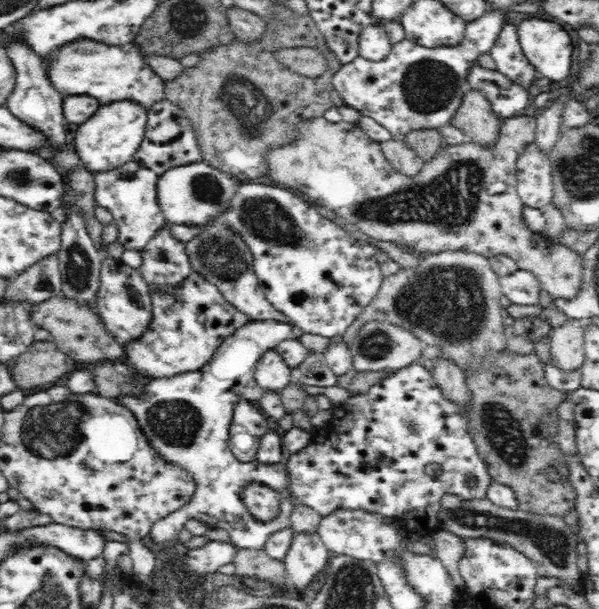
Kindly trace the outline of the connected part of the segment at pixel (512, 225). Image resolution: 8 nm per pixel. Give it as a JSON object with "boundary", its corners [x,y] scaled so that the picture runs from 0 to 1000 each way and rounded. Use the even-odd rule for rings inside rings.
{"boundary":[[[856,190],[838,199],[836,207],[831,210],[828,228],[810,238],[800,235],[800,232],[776,230],[773,235],[761,238],[743,236],[730,250],[730,256],[720,263],[720,266],[708,266],[706,281],[703,287],[696,291],[679,291],[666,287],[663,281],[651,273],[649,264],[638,253],[638,243],[634,235],[623,233],[616,223],[606,217],[596,200],[583,202],[579,199],[548,200],[541,192],[519,192],[516,197],[504,197],[491,207],[491,217],[494,223],[487,232],[466,238],[462,241],[449,241],[441,250],[442,282],[437,289],[449,292],[449,304],[467,307],[469,310],[479,310],[482,314],[496,312],[503,315],[509,323],[516,325],[519,332],[529,332],[533,338],[546,342],[546,345],[556,345],[563,348],[569,358],[574,358],[581,366],[593,368],[596,378],[609,381],[613,388],[619,388],[619,394],[626,397],[641,396],[646,399],[669,401],[693,409],[696,414],[703,414],[703,419],[720,415],[736,415],[745,412],[776,412],[793,414],[810,422],[826,420],[830,417],[846,417],[851,424],[856,424],[865,438],[870,443],[910,443],[913,433],[917,433],[917,447],[885,447],[895,453],[895,458],[902,465],[903,475],[912,476],[925,491],[957,493],[967,486],[970,479],[970,466],[973,463],[973,420],[950,406],[937,401],[923,401],[913,397],[907,391],[907,383],[893,383],[886,379],[873,361],[873,332],[866,319],[863,317],[863,291],[860,291],[863,255],[868,246],[891,230],[891,217],[895,212],[895,192],[893,190]]]}

